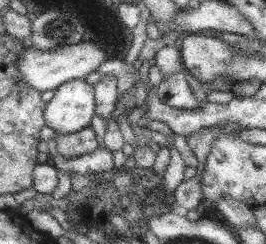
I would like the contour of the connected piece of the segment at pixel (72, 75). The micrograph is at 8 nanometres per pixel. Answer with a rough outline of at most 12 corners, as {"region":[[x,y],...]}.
{"region":[[81,40],[44,50],[26,45],[18,71],[34,90],[86,78],[107,59]]}

